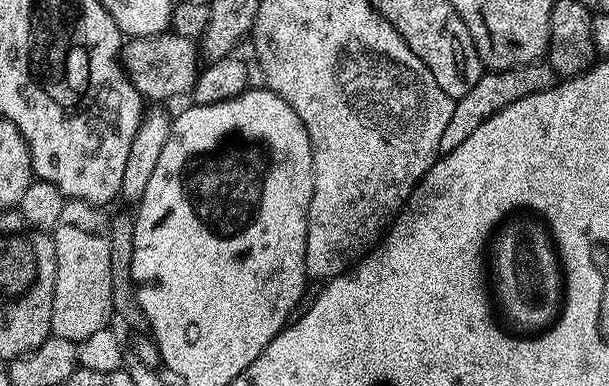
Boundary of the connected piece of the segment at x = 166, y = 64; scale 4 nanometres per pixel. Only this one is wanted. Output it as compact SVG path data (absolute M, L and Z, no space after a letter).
M172 31L157 33L151 37L132 37L121 49L121 66L126 77L140 91L143 98L154 103L166 103L173 97L182 97L191 92L200 72L200 49L197 44Z

